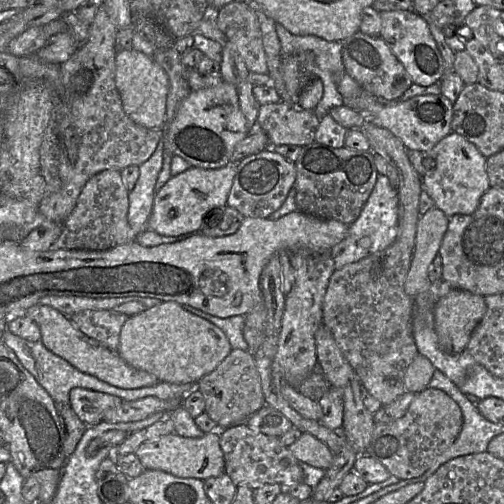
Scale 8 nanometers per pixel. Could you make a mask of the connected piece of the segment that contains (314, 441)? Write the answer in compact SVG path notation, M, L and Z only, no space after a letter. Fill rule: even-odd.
M309 433L288 447L294 457L307 465L328 470L333 464L333 454L328 446Z

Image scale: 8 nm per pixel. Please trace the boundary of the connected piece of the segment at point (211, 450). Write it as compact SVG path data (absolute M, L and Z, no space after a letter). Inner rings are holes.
M172 433L141 444L134 453L146 470L160 470L181 478L206 480L225 473L220 435L205 433L200 438L187 438Z

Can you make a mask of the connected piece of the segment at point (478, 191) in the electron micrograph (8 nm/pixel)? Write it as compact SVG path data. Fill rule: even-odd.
M451 132L431 150L424 152L425 158L435 160L435 167L426 170L422 180L423 191L434 201L435 207L449 218L454 215L473 214L483 194L491 187L486 172L487 158L464 136Z

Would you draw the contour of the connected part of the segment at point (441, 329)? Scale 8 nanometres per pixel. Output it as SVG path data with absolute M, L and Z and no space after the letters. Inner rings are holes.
M454 288L434 308L435 332L443 352L462 353L486 312L484 296Z

